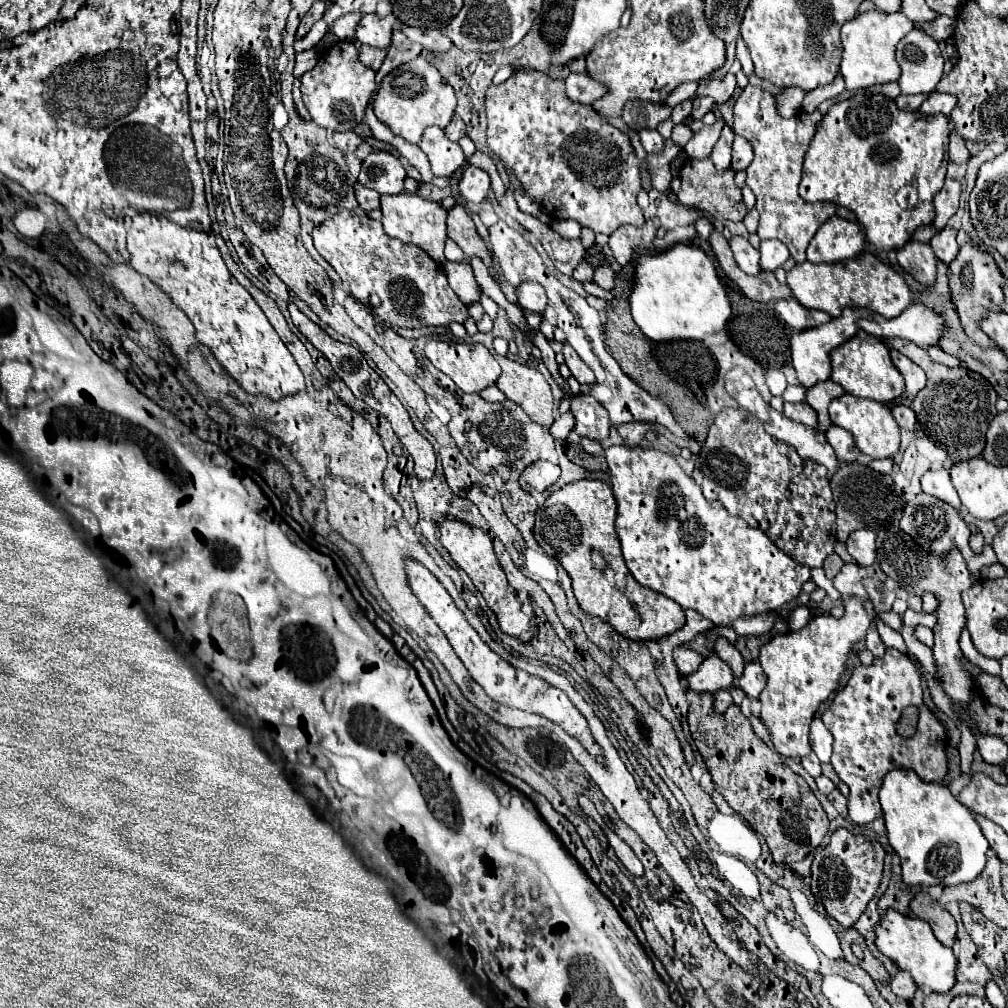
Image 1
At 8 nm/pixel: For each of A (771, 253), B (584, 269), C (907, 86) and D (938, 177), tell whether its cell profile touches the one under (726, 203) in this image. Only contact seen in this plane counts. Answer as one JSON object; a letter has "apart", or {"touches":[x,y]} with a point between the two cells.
{"A":"apart","B":"apart","C":"apart","D":"apart"}

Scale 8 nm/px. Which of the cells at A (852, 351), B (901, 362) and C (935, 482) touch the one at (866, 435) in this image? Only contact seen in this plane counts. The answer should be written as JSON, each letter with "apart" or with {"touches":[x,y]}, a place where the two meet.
{"A":{"touches":[866,398]},"B":"apart","C":"apart"}

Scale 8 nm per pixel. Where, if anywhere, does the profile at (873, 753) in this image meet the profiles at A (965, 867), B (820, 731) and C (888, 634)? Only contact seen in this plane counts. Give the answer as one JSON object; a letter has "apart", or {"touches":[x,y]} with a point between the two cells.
{"A":{"touches":[899,768]},"B":{"touches":[831,736]},"C":{"touches":[897,649]}}

